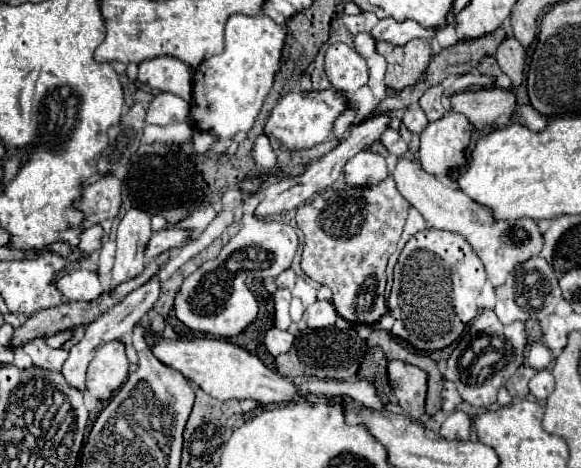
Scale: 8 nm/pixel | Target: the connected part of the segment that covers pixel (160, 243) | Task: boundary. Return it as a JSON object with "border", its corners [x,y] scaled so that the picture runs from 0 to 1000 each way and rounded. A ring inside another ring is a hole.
{"border":[[[282,487],[275,496],[265,496],[258,517],[251,521],[251,560],[262,560],[272,543],[279,543],[289,530],[310,530],[330,509],[330,491],[303,491],[303,487]]]}

